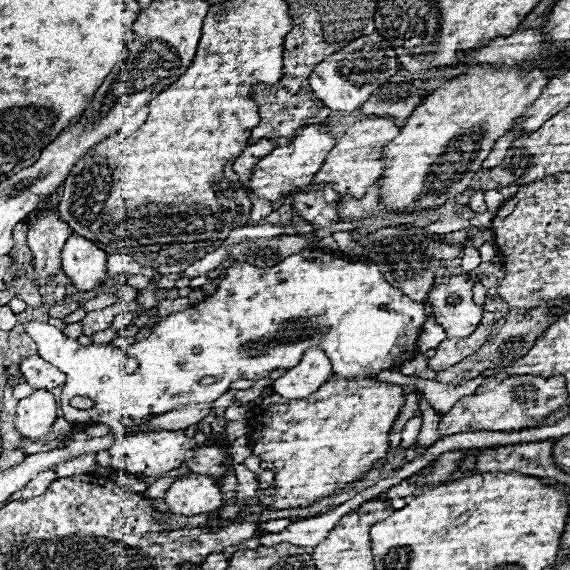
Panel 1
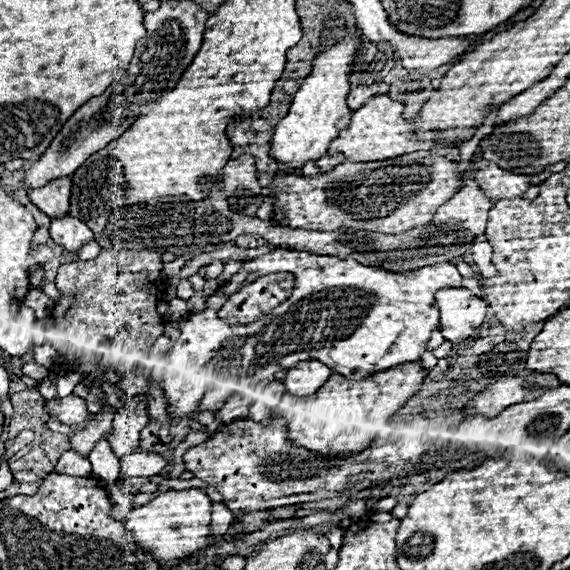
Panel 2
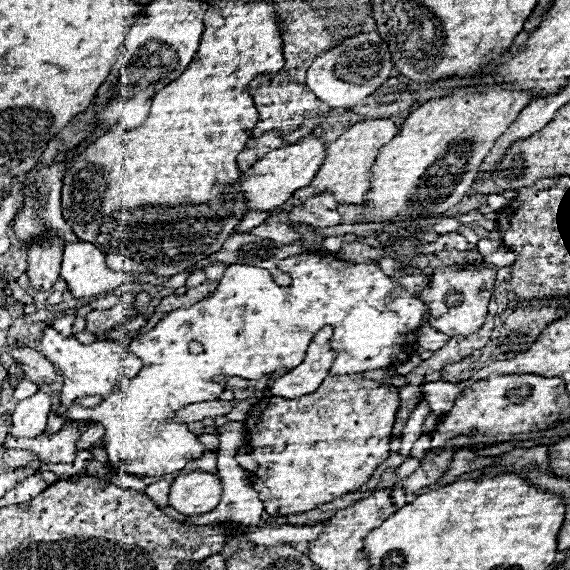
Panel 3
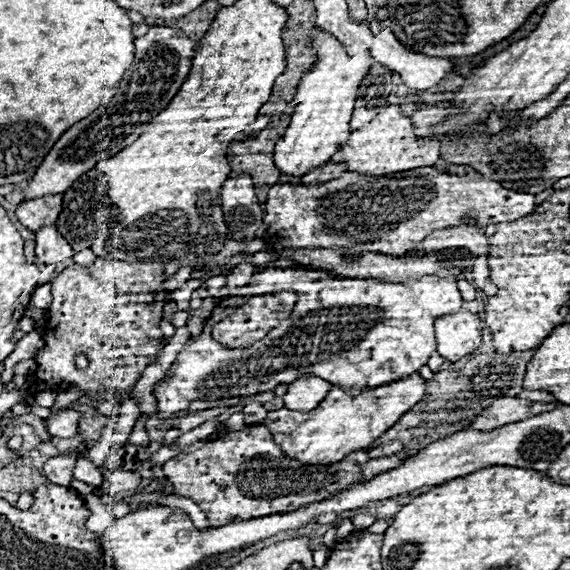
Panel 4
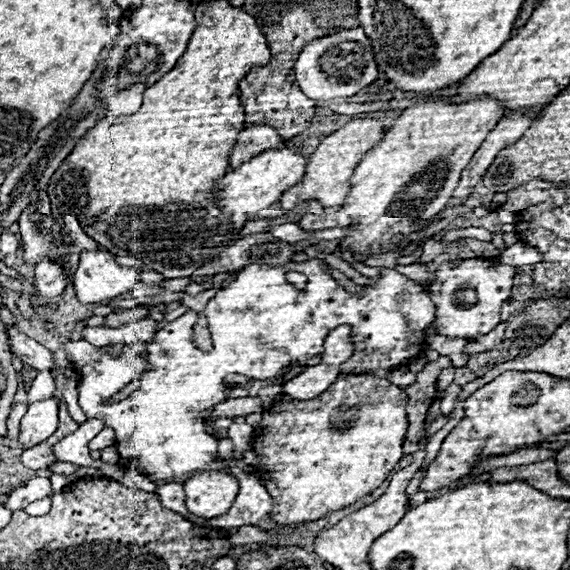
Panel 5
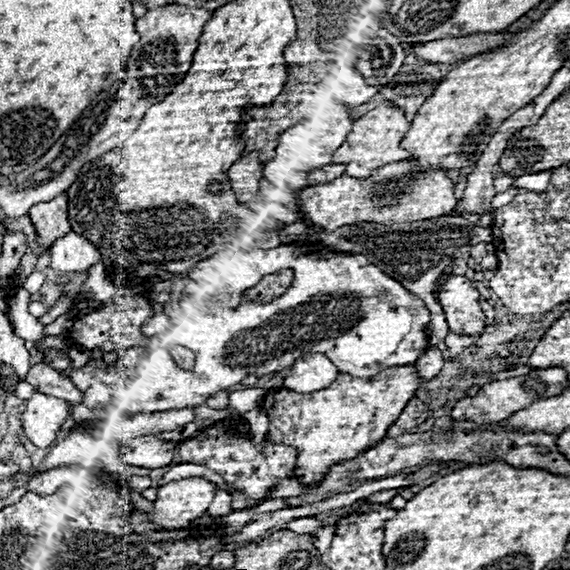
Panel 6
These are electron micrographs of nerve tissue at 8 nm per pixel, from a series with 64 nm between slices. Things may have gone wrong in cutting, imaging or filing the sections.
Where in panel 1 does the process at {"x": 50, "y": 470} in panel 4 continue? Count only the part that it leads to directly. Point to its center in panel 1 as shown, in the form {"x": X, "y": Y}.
{"x": 39, "y": 485}

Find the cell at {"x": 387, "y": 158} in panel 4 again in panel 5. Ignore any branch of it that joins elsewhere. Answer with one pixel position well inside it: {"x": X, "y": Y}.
{"x": 329, "y": 175}

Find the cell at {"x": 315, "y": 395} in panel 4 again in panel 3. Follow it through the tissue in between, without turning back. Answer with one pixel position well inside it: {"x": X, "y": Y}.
{"x": 304, "y": 380}

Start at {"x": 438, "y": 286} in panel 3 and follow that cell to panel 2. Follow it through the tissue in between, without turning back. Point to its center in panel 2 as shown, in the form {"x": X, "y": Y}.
{"x": 462, "y": 313}

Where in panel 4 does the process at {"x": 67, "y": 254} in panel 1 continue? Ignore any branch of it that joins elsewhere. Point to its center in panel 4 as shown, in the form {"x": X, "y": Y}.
{"x": 51, "y": 249}

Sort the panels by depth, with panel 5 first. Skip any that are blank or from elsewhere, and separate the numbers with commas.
5, 3, 1, 6, 2, 4

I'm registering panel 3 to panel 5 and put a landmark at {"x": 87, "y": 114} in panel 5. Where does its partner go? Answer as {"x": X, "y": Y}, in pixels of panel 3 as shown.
{"x": 99, "y": 115}

